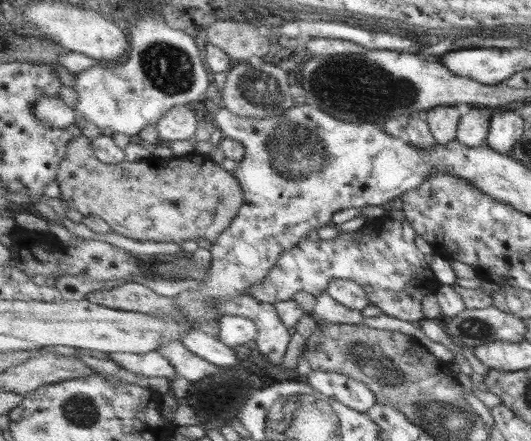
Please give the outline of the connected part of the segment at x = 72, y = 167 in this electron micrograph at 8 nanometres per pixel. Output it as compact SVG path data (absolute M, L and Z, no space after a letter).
M86 135L74 137L57 178L63 198L86 216L106 219L121 235L182 243L198 237L215 243L239 217L245 194L238 178L211 158L191 153L186 157L153 158L145 161L103 163L95 153L94 141Z

